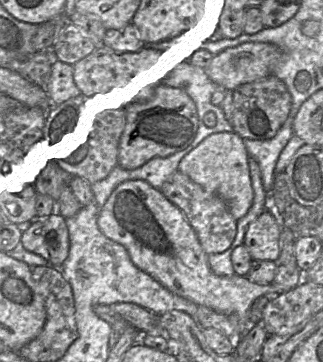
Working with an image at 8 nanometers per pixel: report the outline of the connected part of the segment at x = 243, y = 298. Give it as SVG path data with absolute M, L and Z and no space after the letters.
M145 180L119 184L100 207L97 225L110 240L121 244L133 264L170 292L195 304L225 315L239 327L240 339L256 324L251 323L253 303L260 297L269 301L277 294L273 285L258 285L236 274L218 276L210 268L204 252L182 211Z

